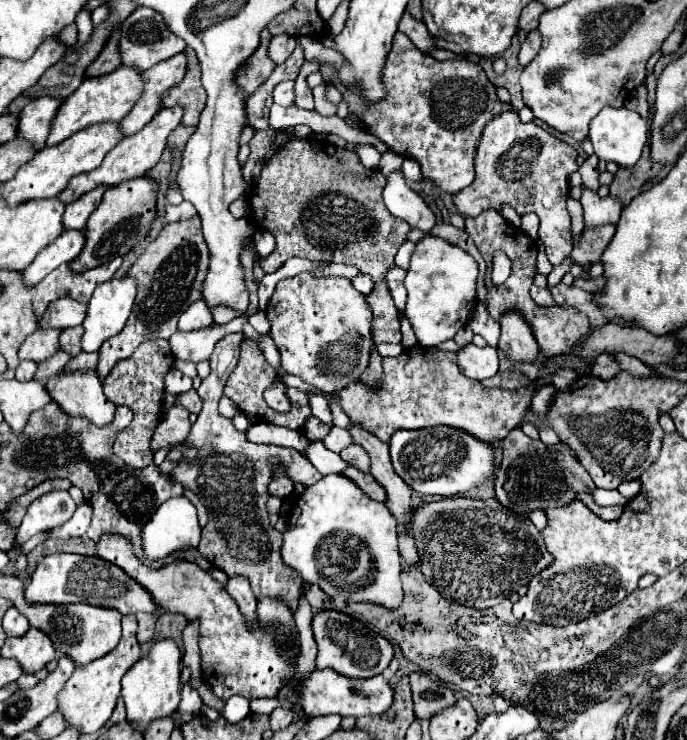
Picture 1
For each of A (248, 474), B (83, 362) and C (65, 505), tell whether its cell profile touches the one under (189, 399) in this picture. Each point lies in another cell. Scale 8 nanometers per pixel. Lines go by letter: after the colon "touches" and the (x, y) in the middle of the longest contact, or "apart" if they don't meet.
A: touches (200, 400)
B: apart
C: apart

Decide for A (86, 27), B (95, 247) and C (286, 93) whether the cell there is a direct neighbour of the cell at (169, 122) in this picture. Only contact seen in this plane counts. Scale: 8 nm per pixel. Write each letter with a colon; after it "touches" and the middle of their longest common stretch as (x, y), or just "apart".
A: apart
B: touches (127, 179)
C: apart

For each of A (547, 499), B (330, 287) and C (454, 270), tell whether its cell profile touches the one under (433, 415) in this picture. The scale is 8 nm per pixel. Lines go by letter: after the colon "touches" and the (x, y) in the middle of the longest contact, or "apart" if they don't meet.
A: touches (510, 431)
B: touches (346, 385)
C: touches (426, 346)

